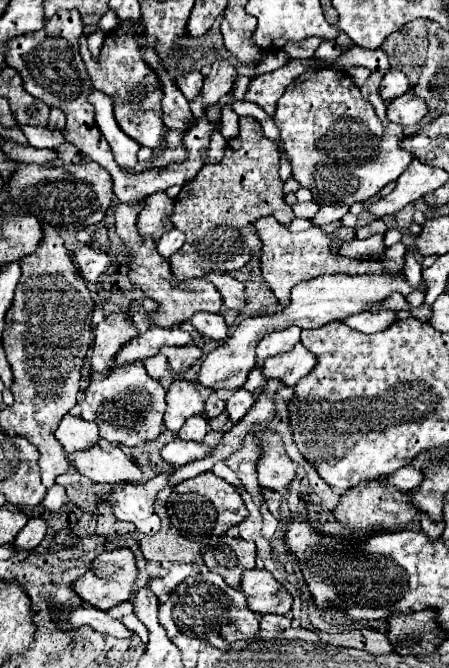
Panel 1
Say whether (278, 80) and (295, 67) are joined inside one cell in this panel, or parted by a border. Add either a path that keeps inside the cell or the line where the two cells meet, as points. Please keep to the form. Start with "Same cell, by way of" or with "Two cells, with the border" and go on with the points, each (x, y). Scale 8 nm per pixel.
Same cell, by way of (284, 70)

